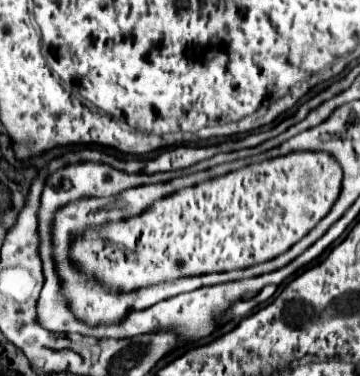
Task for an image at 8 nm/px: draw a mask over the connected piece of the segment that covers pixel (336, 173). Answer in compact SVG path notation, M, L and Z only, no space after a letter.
M291 151L237 171L217 175L203 183L183 187L155 201L141 215L119 219L103 227L89 227L73 237L69 259L81 275L117 293L133 293L169 279L245 269L269 261L303 239L335 205L341 193L341 171L335 157L325 151Z

